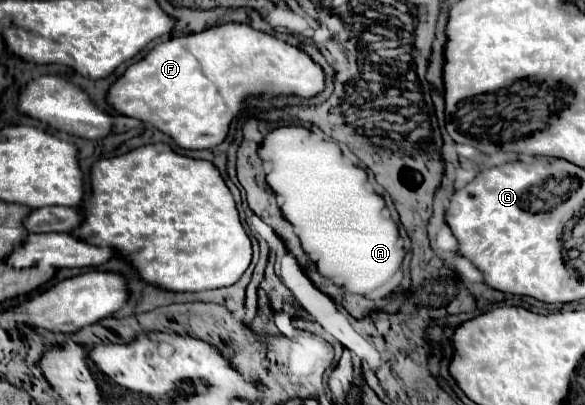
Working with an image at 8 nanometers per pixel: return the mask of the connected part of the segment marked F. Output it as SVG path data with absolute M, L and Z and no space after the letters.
M230 22L224 26L208 28L198 34L170 38L158 44L140 62L132 64L108 90L108 102L126 116L140 118L142 122L166 132L176 144L188 150L214 148L226 140L232 120L238 116L246 98L280 98L298 96L302 100L316 98L326 88L324 68L308 56L300 46L288 44L274 34L258 32L250 24Z

